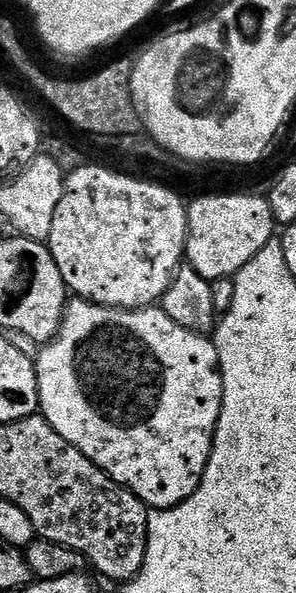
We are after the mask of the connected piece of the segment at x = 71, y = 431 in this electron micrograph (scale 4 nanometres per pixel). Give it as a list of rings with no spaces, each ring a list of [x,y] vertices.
[[[75,298],[67,303],[59,335],[40,350],[43,351],[35,358],[39,410],[47,423],[58,434],[65,436],[65,440],[69,440],[73,448],[77,448],[86,458],[93,460],[93,464],[104,470],[116,484],[132,490],[151,510],[168,510],[193,496],[193,492],[197,492],[211,455],[215,425],[219,422],[223,403],[223,377],[219,374],[217,348],[210,337],[194,334],[189,328],[181,328],[181,324],[169,320],[169,316],[165,316],[165,312],[158,305],[145,306],[141,310],[118,310],[87,302],[83,298]]]

